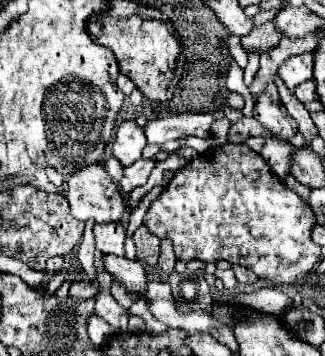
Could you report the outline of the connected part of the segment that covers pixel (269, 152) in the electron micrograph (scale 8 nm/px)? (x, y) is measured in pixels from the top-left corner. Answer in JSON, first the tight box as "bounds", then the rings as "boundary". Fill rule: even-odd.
{"bounds":[246,137,296,179],"boundary":[[[248,137],[246,139],[246,145],[252,151],[260,153],[264,157],[264,161],[270,165],[270,169],[280,179],[284,179],[288,175],[288,169],[290,169],[290,153],[296,149],[294,145],[284,143],[284,141],[278,141],[278,139],[266,139],[266,137]]]}

